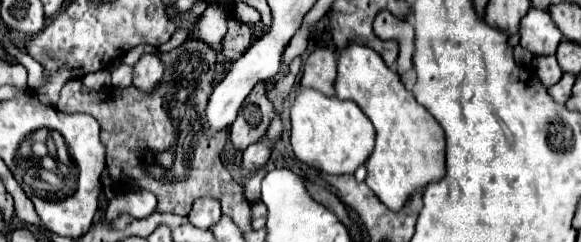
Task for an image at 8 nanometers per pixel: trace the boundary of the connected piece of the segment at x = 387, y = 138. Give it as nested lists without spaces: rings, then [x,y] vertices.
[[[352,42],[340,52],[336,96],[340,100],[354,100],[376,128],[376,146],[366,162],[366,184],[390,210],[400,210],[418,188],[438,182],[446,174],[444,130],[374,50]]]

